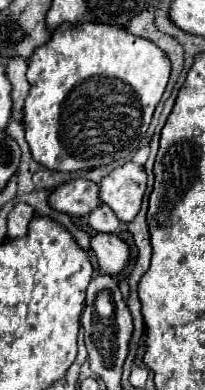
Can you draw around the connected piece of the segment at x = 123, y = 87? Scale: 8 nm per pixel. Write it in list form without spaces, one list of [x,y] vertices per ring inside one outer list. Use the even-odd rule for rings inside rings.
[[[104,23],[60,25],[52,31],[50,41],[34,51],[28,63],[30,93],[24,105],[24,131],[32,157],[54,171],[96,169],[128,157],[146,135],[154,109],[166,91],[168,77],[170,59],[148,39]]]

